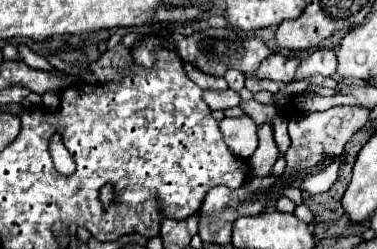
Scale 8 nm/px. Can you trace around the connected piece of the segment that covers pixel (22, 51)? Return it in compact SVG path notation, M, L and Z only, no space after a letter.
M18 45L18 55L20 55L20 59L22 59L26 65L30 65L30 67L36 67L36 69L52 69L46 59L42 59L42 57L36 55L36 53L32 53L32 49L26 47L26 45Z

